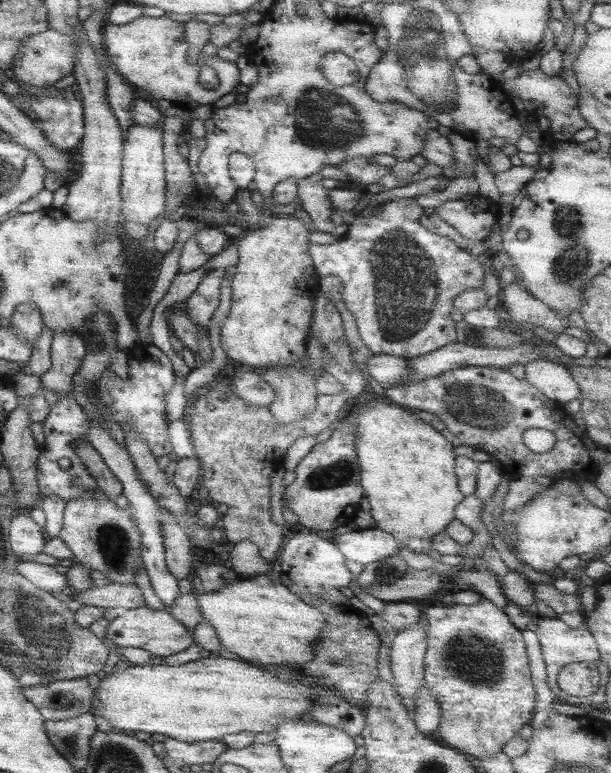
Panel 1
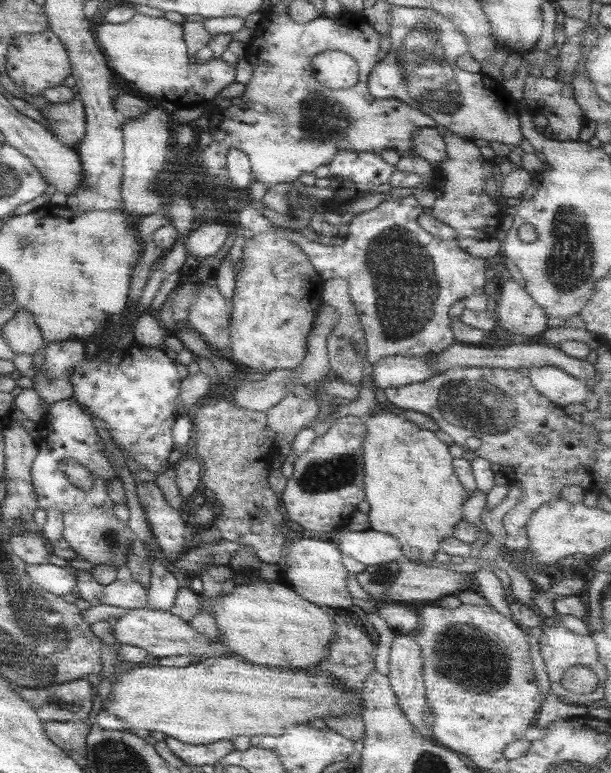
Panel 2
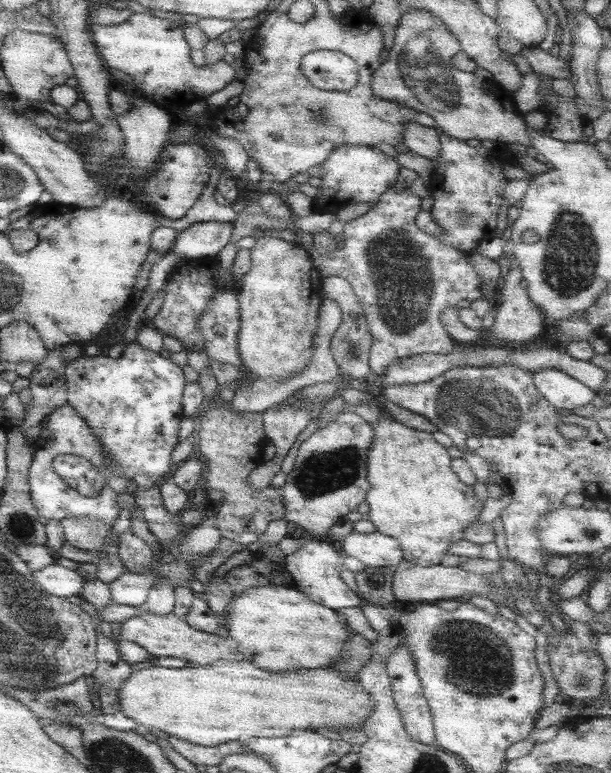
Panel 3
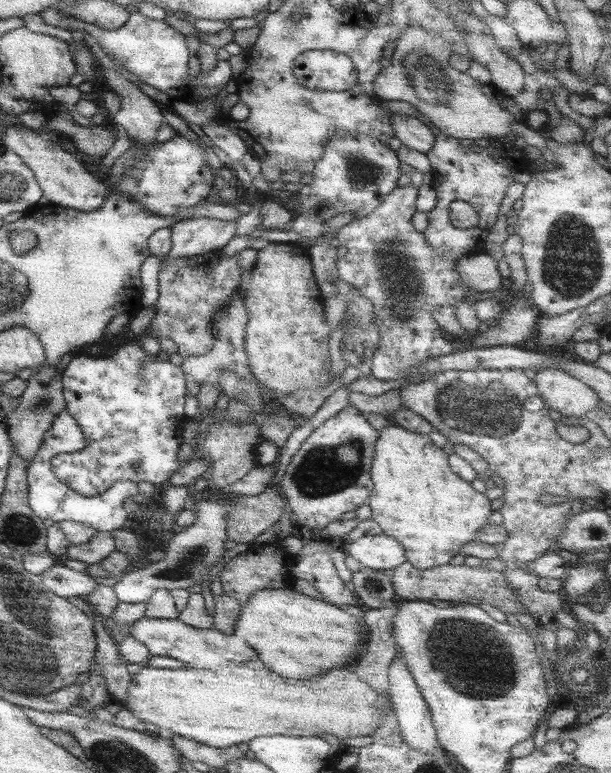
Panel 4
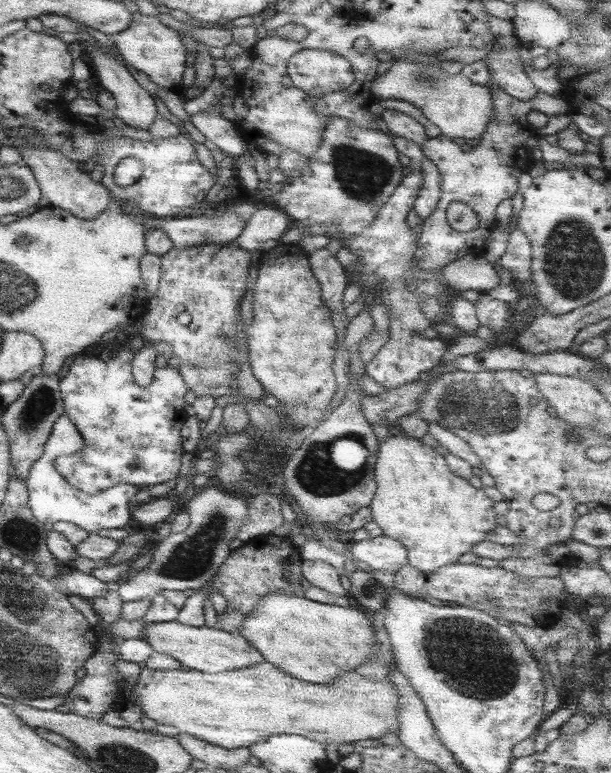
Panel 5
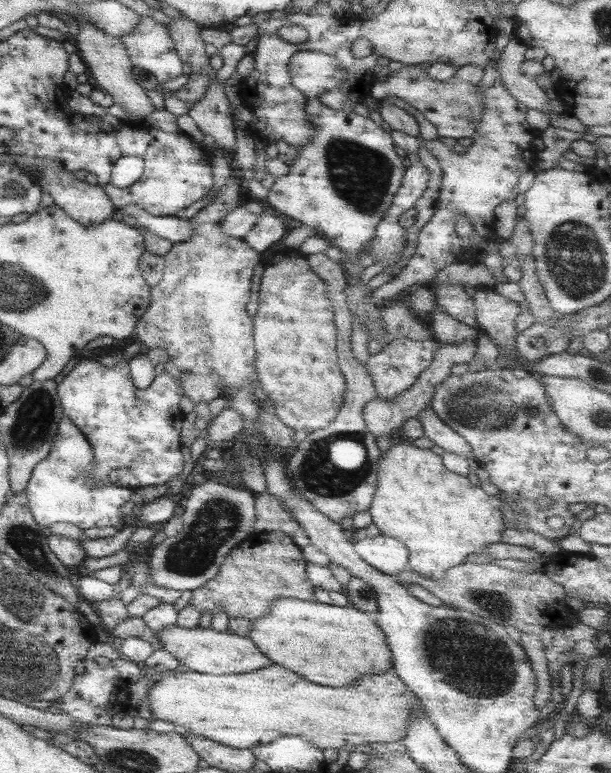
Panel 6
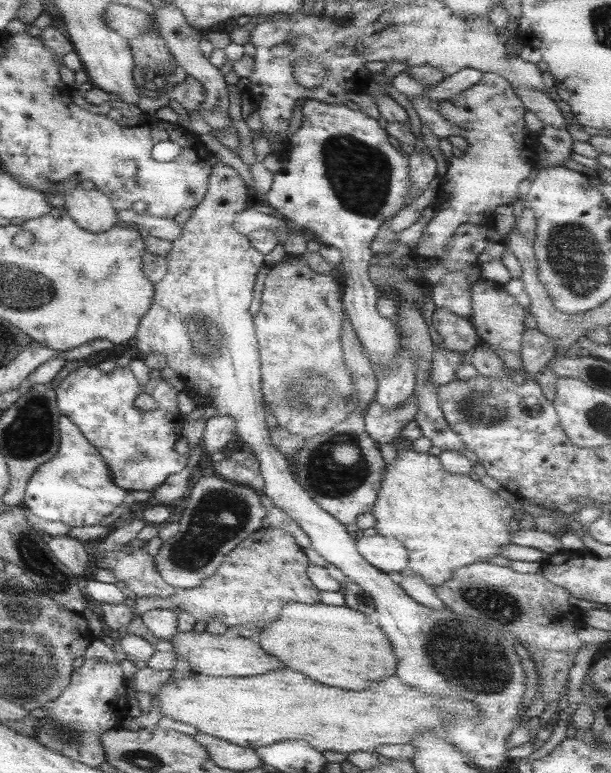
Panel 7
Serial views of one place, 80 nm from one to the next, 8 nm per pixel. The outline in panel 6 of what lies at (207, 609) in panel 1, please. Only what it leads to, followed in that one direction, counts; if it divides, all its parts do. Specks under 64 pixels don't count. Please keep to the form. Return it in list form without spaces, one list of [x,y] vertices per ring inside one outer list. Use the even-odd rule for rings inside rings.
[[[277,599],[269,614],[251,622],[247,633],[259,652],[291,672],[333,688],[348,686],[360,678],[392,670],[390,650],[381,630],[365,612],[315,601]]]

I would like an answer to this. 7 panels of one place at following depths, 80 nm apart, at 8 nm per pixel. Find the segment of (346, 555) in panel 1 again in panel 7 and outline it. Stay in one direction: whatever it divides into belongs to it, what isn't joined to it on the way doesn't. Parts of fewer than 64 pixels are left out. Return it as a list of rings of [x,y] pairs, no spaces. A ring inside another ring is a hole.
[[[357,534],[355,544],[359,556],[371,564],[371,567],[387,574],[406,572],[407,551],[397,539],[379,535],[360,536]]]

